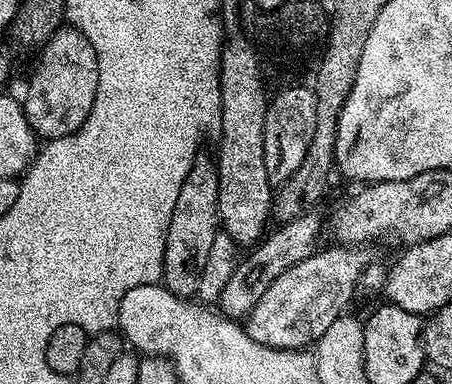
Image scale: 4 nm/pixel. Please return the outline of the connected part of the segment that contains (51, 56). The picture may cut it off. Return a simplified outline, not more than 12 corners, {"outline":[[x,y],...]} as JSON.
{"outline":[[46,40],[22,111],[39,140],[75,135],[96,101],[96,49]]}

